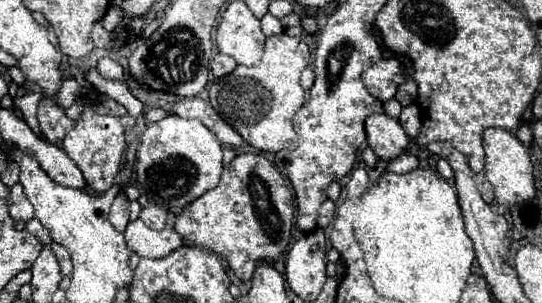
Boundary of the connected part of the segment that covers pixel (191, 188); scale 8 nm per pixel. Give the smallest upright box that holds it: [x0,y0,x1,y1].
[136,113,222,209]

